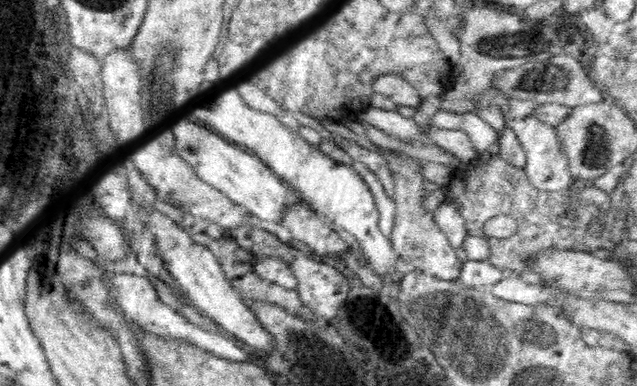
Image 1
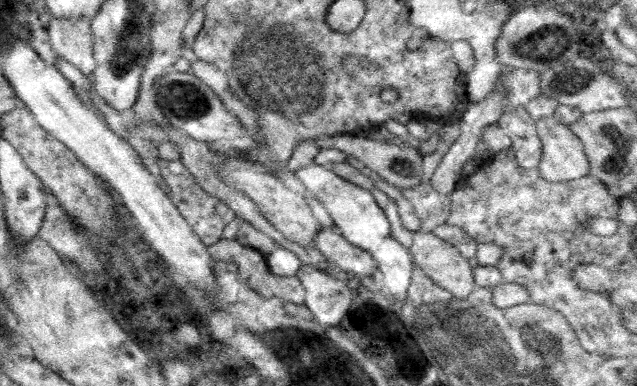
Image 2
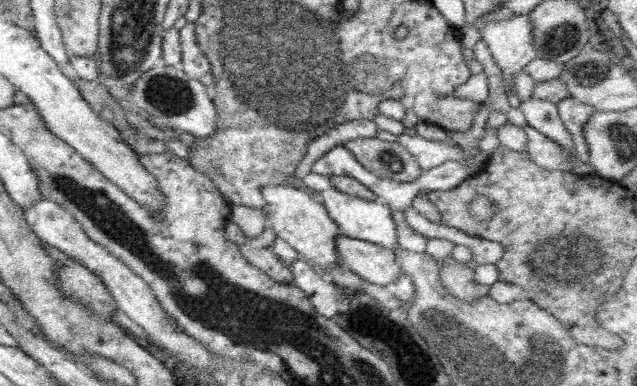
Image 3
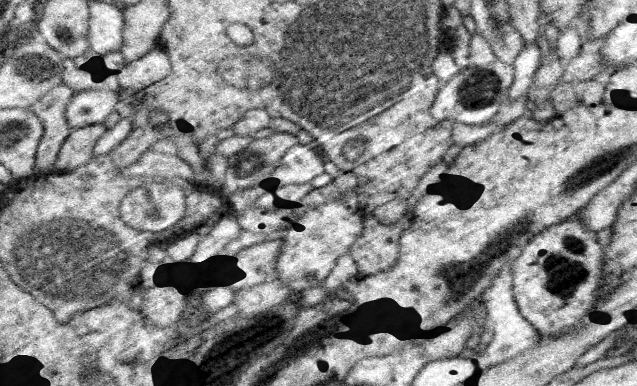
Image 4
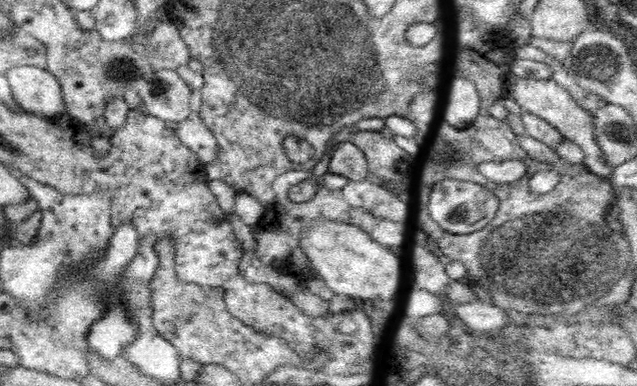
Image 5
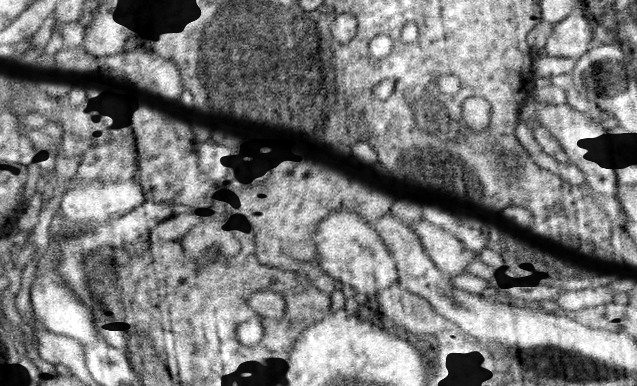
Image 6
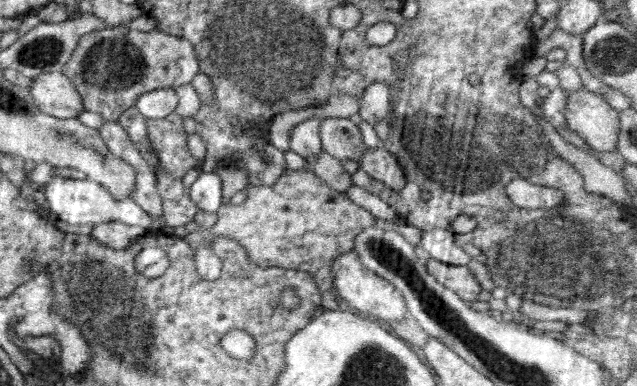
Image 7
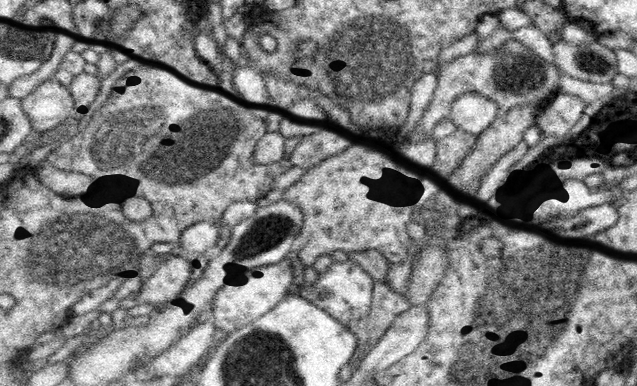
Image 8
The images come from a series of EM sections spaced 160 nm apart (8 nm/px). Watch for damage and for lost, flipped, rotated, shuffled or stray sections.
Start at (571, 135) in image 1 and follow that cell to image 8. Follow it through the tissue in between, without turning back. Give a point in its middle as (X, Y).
(0, 127)

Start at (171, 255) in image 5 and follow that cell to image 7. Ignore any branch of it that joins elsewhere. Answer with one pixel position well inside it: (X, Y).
(156, 342)

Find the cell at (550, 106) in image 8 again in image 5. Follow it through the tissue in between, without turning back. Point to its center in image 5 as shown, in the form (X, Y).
(37, 91)

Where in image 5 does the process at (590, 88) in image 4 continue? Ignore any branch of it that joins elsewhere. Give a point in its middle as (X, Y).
(91, 72)

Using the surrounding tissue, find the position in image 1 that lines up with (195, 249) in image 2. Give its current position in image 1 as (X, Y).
(185, 238)

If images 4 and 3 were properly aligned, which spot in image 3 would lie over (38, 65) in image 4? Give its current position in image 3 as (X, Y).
(598, 65)

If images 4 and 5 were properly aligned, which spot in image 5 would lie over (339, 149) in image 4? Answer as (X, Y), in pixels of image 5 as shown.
(314, 150)

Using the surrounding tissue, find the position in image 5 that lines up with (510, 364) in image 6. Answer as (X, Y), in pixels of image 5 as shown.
(493, 384)

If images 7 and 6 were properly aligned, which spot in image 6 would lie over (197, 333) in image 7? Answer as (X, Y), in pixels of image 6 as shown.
(200, 324)

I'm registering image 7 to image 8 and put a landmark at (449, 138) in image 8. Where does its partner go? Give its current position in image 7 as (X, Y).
(181, 123)

